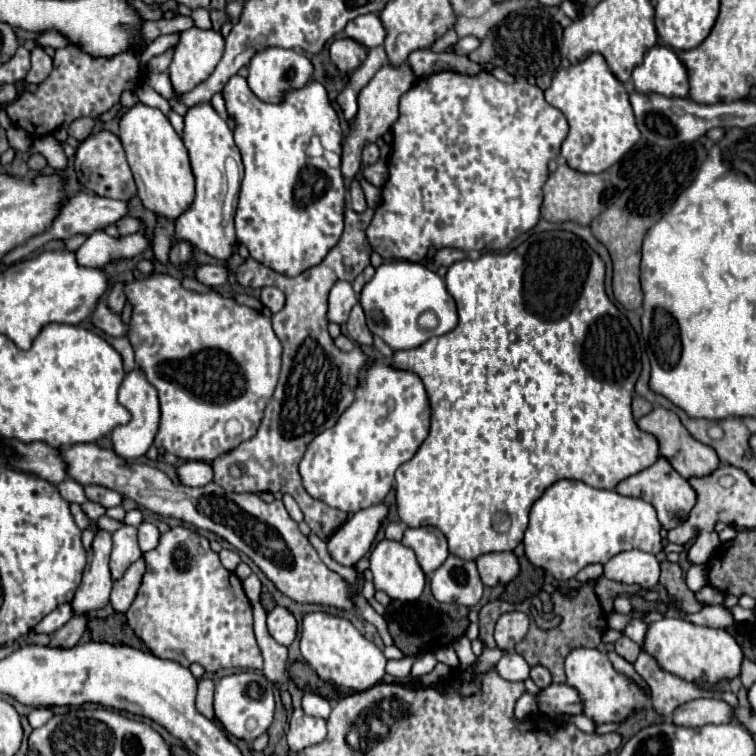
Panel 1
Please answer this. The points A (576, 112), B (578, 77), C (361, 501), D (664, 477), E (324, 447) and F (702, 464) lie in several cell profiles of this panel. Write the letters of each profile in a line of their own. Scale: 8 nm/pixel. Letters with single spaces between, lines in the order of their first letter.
A B
C E
D
F

